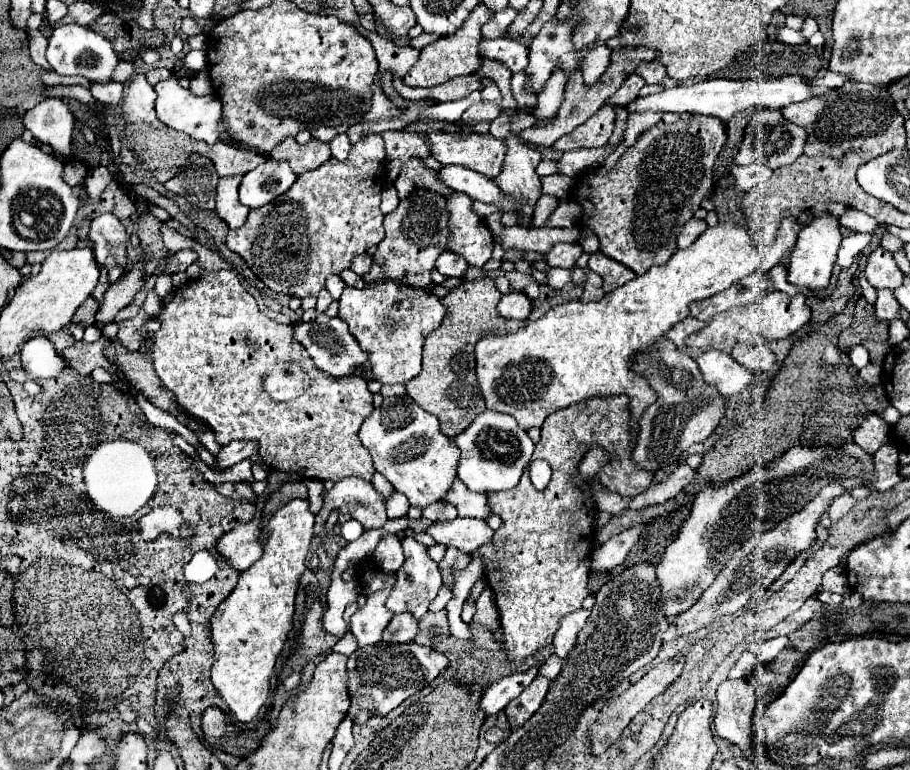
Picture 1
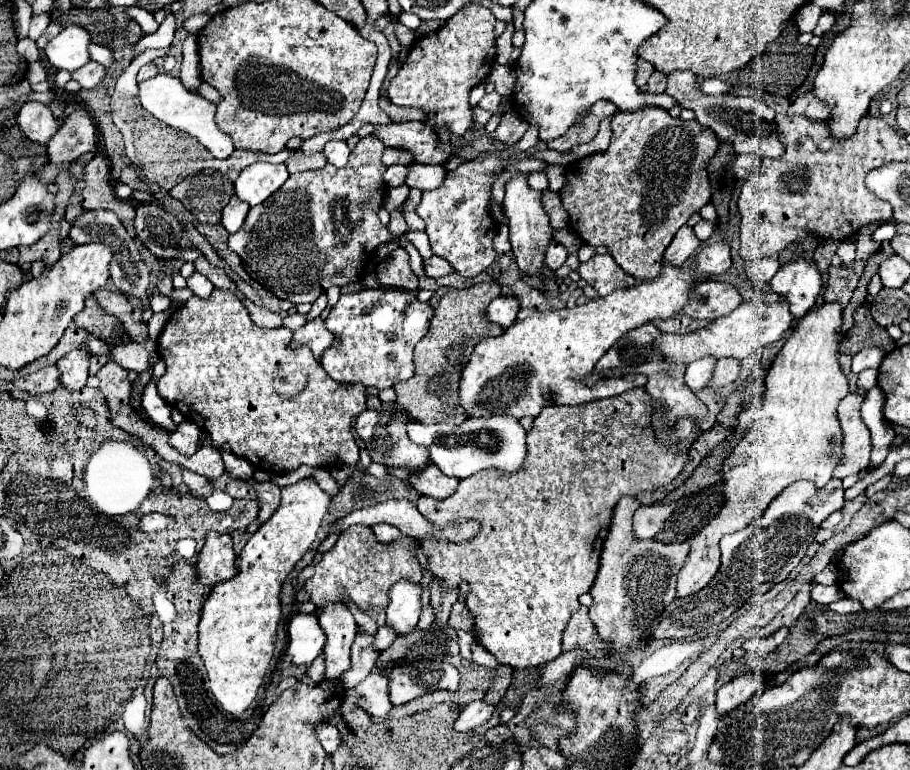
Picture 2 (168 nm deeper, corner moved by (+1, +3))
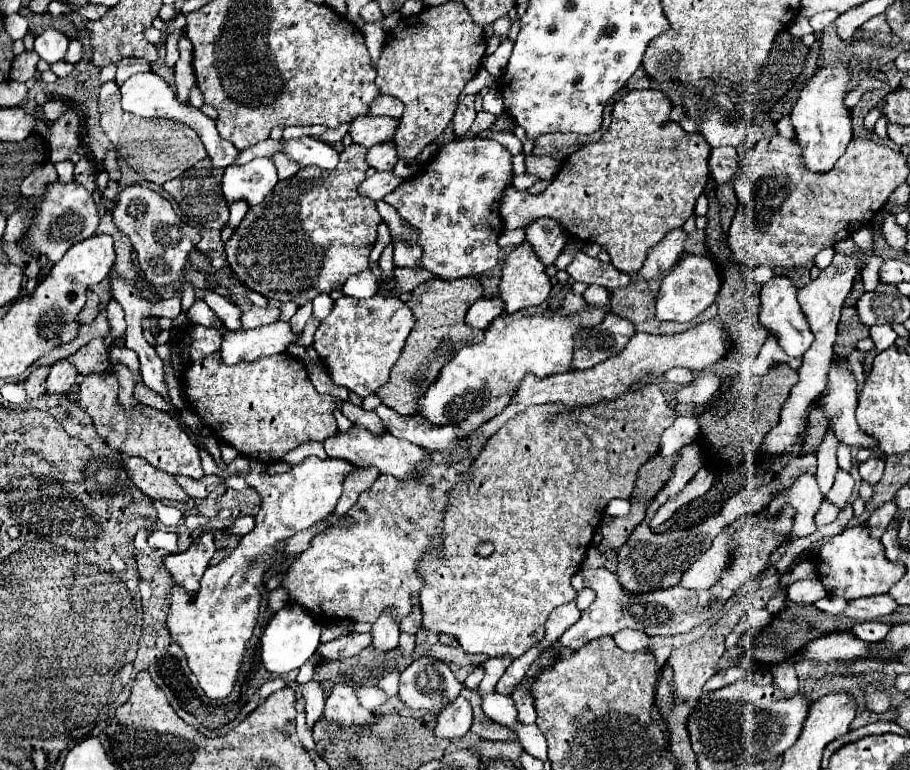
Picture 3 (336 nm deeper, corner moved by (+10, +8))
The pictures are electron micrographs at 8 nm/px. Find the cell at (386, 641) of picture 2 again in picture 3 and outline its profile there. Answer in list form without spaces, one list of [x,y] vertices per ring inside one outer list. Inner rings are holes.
[[[350,633],[328,643],[320,643],[316,655],[320,655],[322,659],[344,659],[358,655],[368,645],[370,645],[370,633],[362,633],[362,635]]]

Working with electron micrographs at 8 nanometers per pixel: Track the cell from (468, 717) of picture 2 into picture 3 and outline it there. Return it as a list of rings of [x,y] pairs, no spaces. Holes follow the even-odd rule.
[[[458,697],[450,709],[444,709],[438,715],[434,735],[438,739],[458,739],[468,733],[472,725],[472,707],[464,697]]]

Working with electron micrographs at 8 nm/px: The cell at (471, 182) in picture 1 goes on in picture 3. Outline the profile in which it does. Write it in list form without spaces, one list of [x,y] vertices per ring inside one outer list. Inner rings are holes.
[[[374,173],[372,177],[368,177],[360,183],[358,193],[372,201],[380,201],[384,195],[392,193],[400,183],[402,183],[402,179],[396,177],[394,173]]]

